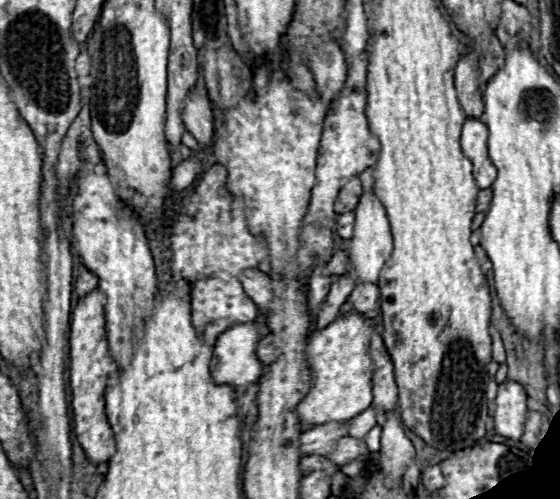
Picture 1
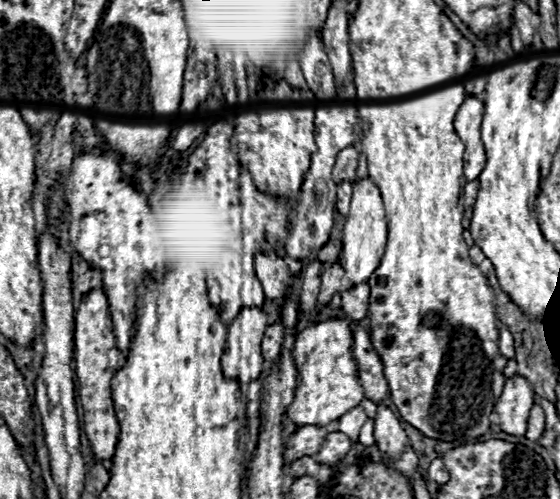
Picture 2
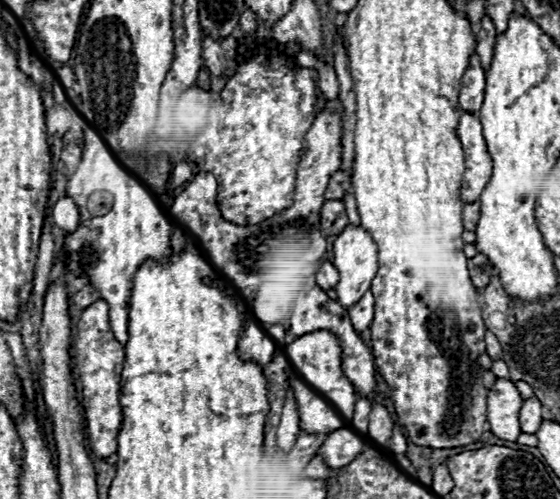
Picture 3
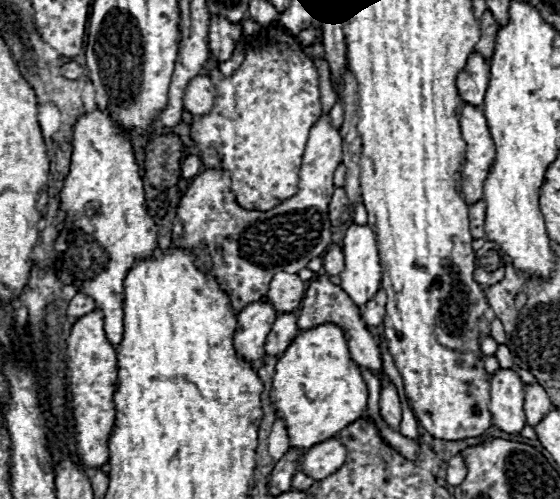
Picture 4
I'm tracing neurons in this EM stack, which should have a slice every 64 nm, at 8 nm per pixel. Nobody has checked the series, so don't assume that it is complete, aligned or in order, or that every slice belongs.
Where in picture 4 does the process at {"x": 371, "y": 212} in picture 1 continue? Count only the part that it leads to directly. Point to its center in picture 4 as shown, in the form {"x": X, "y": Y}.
{"x": 361, "y": 280}

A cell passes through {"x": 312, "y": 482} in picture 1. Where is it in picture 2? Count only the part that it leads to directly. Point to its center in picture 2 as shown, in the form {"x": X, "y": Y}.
{"x": 304, "y": 492}

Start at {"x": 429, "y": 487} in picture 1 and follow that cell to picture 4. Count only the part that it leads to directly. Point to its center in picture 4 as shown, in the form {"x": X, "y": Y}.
{"x": 456, "y": 468}

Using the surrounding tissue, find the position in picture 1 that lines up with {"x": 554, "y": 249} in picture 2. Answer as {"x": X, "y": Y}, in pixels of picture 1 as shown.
{"x": 559, "y": 250}

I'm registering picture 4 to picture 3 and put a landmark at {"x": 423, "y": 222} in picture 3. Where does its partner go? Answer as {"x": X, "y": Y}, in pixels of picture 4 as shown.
{"x": 429, "y": 217}

